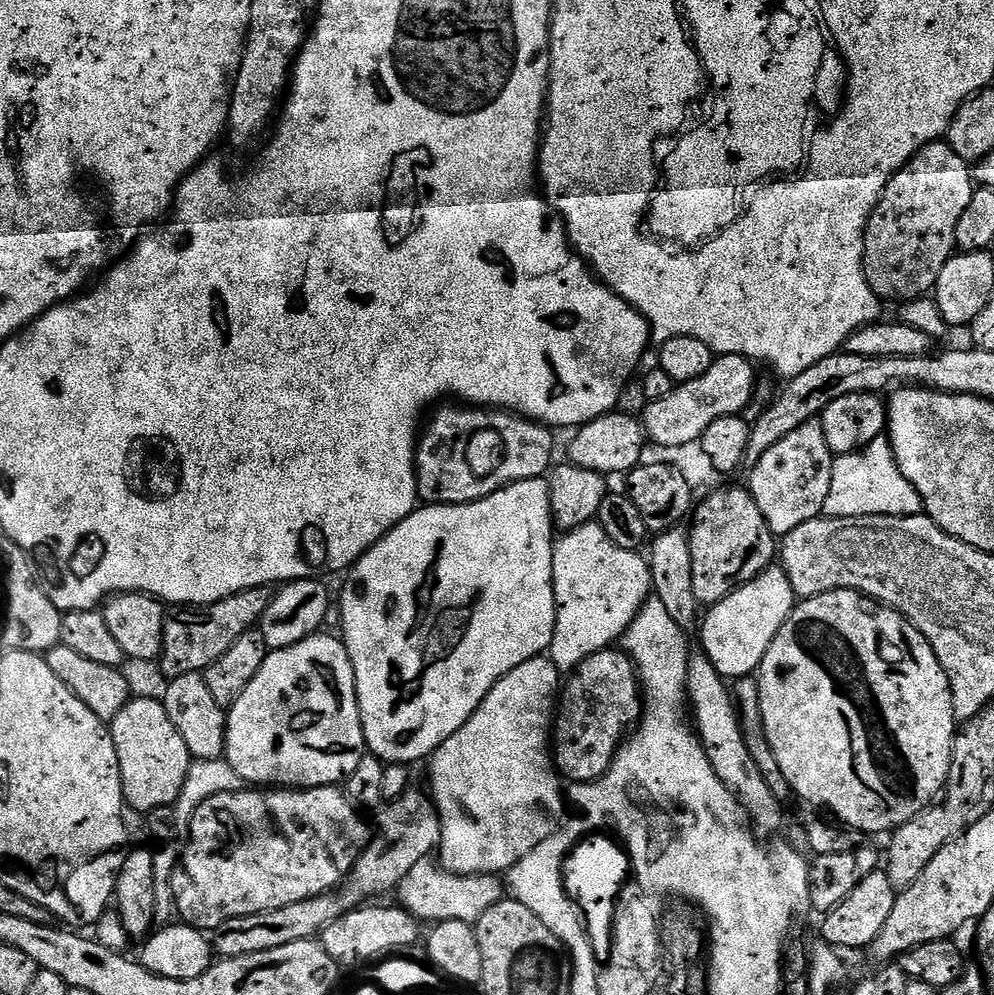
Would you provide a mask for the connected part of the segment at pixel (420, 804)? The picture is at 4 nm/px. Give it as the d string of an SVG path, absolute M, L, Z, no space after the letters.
M410 786L398 798L387 801L376 814L374 831L364 847L364 853L352 867L343 886L306 902L290 902L290 906L282 906L278 910L266 910L222 922L222 926L215 928L210 936L215 955L227 958L258 954L262 950L287 946L290 942L319 937L326 926L330 926L330 922L338 922L338 918L347 912L375 901L380 898L375 896L380 896L383 892L395 893L406 874L419 861L431 857L439 849L442 834L440 812L427 791L419 792L416 786Z

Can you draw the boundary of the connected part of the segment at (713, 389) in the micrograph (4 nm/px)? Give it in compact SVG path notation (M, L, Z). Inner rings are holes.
M716 356L712 361L710 370L702 374L702 378L694 378L694 382L677 384L666 394L666 398L647 401L643 406L644 434L649 441L652 440L660 448L684 448L687 444L695 445L701 434L710 426L710 422L718 422L718 418L739 416L753 403L754 393L758 383L758 376L754 369L753 361L747 356Z

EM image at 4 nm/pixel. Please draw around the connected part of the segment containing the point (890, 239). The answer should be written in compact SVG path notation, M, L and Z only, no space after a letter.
M946 142L928 144L905 168L892 175L864 231L864 277L881 301L911 302L927 297L935 289L942 266L957 251L954 230L958 230L958 218L970 206L973 191L969 161L958 158Z

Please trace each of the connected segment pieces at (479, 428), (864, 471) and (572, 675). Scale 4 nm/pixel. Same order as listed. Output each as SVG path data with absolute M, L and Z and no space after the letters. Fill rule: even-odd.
M444 402L435 411L428 432L419 433L416 446L416 485L425 505L466 504L519 480L549 475L554 464L553 429L515 412L487 406Z
M875 440L859 452L836 456L835 461L834 478L830 478L830 494L826 498L824 515L832 518L921 515L920 495L914 486L910 486L910 482L906 482L896 461L891 440Z
M611 647L590 654L590 658L567 673L558 693L554 727L550 733L550 751L557 773L572 784L588 784L600 779L643 715L638 669L627 652Z

